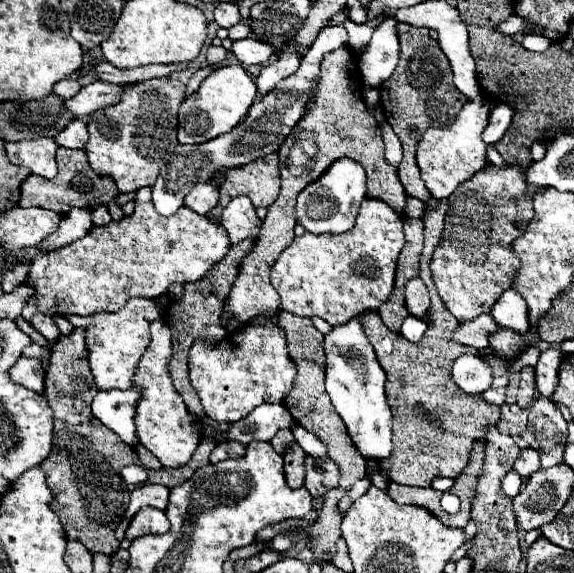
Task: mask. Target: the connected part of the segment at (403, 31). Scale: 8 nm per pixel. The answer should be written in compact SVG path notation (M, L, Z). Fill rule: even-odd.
M398 25L398 37L400 37L400 61L398 61L398 67L392 73L392 77L384 85L378 87L378 91L382 95L380 107L384 109L386 121L398 135L402 149L404 149L404 157L398 165L400 181L408 195L422 199L426 203L430 199L430 193L428 193L424 181L420 179L420 169L416 163L416 145L422 139L422 133L426 129L452 125L460 107L468 101L468 97L456 89L452 67L450 67L444 51L440 49L438 41L430 37L428 29ZM410 71L418 71L418 83L426 83L426 89L412 85Z

